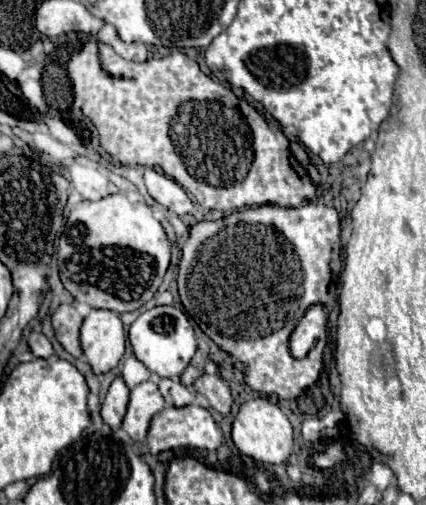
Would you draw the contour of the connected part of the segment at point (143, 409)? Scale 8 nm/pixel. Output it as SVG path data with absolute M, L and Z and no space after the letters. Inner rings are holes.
M153 380L141 382L131 388L127 414L123 418L123 430L137 442L145 442L145 434L149 428L149 420L153 414L165 408L165 400Z

